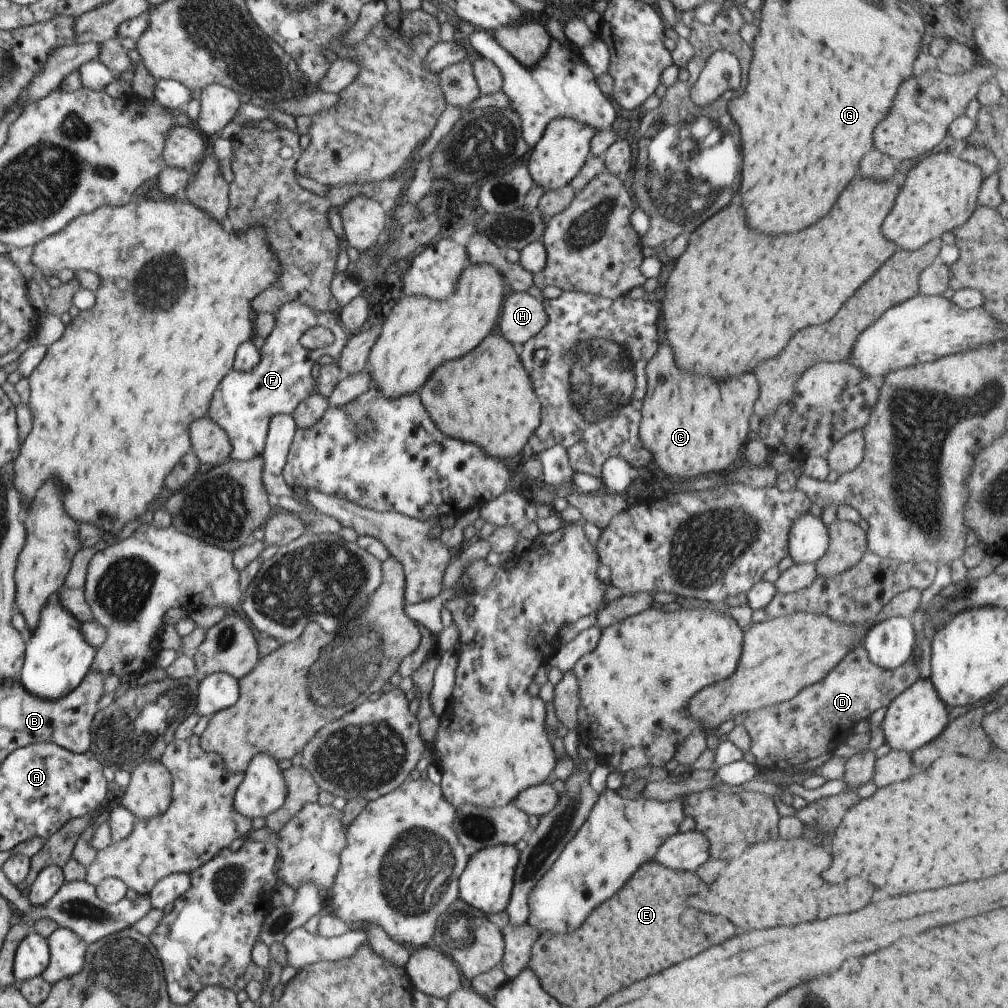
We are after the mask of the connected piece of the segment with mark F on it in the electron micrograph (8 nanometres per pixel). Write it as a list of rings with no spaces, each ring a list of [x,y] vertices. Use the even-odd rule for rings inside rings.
[[[289,301],[280,307],[275,314],[274,330],[261,348],[260,362],[250,372],[227,372],[209,406],[208,416],[229,436],[230,459],[247,461],[263,454],[271,418],[278,413],[293,414],[298,404],[313,392],[312,368],[318,358],[325,354],[338,356],[349,337],[336,313],[315,311],[301,301]],[[315,326],[329,328],[334,333],[335,339],[330,346],[314,350],[302,346],[301,336]]]

